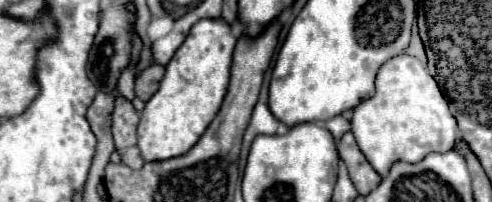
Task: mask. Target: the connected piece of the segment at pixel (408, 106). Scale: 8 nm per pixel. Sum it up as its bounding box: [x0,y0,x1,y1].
[351,54,457,178]

